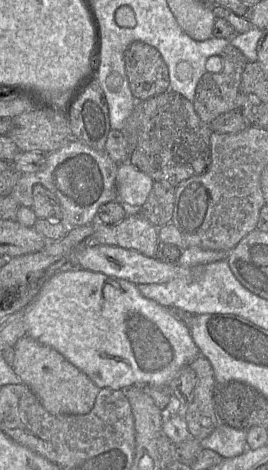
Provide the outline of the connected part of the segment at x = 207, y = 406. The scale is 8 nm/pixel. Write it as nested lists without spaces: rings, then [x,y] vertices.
[[[199,354],[189,364],[195,372],[196,383],[183,417],[192,438],[200,442],[209,436],[219,422],[214,414],[213,390],[216,385],[208,359]]]

